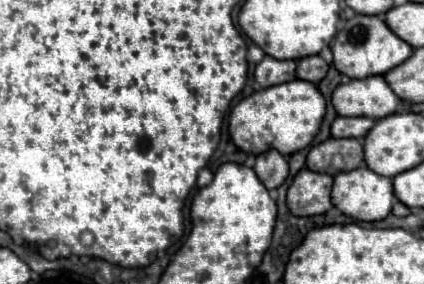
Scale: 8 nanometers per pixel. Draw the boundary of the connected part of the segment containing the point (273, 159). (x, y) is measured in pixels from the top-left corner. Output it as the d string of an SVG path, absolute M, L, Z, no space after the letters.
M275 150L259 154L253 168L255 168L255 174L259 176L259 180L263 180L267 190L279 188L285 182L285 178L289 176L287 160Z

